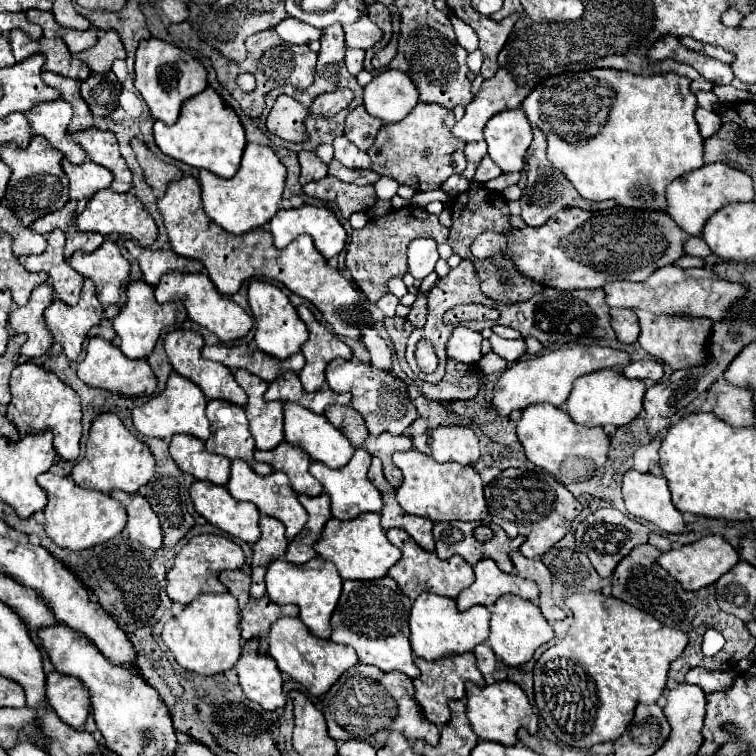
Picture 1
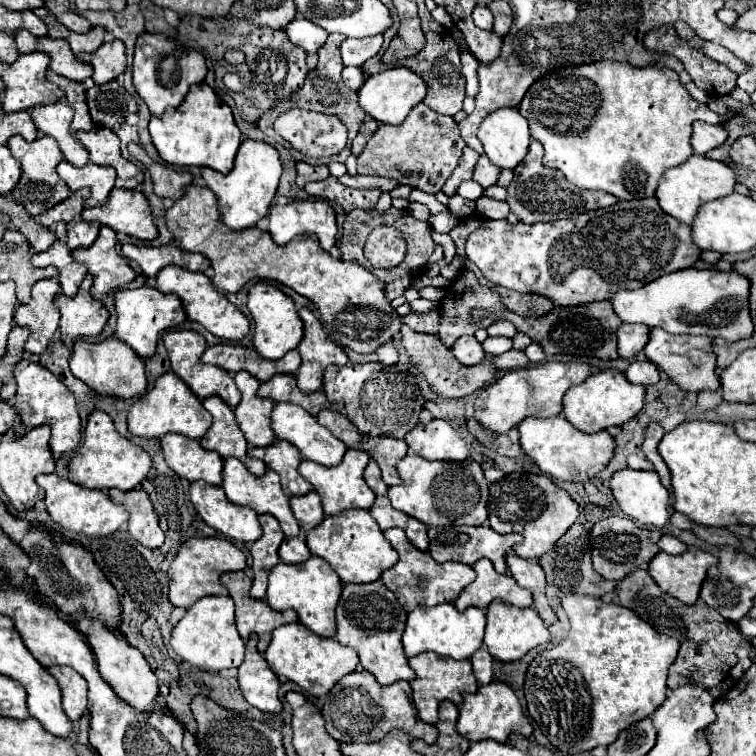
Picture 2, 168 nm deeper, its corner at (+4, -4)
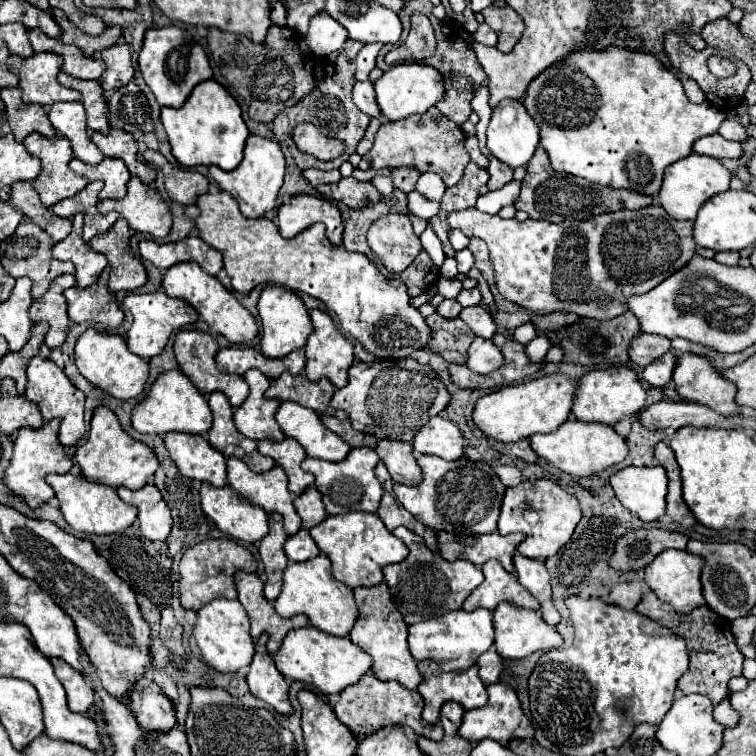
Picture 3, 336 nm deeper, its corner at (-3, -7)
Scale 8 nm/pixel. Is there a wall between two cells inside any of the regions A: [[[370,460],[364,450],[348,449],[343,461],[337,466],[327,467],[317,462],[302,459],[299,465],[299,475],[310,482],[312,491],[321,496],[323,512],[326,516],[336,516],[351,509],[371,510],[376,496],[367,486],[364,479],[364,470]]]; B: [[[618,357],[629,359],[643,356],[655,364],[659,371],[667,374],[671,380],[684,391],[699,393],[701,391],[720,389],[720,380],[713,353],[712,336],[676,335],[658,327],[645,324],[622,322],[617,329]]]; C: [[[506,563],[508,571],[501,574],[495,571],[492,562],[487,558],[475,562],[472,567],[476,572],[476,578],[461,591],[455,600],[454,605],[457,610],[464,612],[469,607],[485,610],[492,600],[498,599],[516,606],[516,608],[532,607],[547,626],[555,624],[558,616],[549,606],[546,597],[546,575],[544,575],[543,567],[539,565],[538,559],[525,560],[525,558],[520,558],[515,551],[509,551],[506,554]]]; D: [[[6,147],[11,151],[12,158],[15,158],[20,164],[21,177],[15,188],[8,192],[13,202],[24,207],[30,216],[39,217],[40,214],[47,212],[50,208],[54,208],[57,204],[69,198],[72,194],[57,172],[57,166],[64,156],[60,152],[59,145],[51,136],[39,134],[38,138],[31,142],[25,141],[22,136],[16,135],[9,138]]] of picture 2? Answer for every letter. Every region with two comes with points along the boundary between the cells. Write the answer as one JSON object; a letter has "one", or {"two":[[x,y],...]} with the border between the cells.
{"A":"one","B":{"two":[[650,327],[647,333],[647,341],[640,353],[641,355]]},"C":{"two":[[507,571],[520,585],[530,592],[533,600],[532,607]]},"D":"one"}

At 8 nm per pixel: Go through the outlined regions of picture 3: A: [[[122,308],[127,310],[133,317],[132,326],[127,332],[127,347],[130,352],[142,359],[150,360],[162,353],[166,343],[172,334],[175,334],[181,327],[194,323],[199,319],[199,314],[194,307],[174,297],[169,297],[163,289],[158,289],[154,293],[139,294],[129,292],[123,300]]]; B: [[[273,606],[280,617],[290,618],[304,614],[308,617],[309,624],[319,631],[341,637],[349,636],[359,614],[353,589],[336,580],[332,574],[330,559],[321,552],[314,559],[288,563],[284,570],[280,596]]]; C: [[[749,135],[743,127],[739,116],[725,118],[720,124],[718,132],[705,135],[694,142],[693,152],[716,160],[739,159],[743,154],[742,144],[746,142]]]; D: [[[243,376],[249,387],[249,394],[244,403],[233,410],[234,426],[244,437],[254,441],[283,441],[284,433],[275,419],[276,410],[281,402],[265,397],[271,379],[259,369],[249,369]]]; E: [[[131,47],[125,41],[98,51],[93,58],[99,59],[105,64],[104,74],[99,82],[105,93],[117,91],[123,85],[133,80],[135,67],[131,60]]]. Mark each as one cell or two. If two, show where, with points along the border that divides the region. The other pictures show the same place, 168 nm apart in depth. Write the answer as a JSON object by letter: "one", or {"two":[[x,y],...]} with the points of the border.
{"A":"one","B":"one","C":{"two":[[716,132],[728,140],[737,141],[741,144]]},"D":"one","E":"one"}

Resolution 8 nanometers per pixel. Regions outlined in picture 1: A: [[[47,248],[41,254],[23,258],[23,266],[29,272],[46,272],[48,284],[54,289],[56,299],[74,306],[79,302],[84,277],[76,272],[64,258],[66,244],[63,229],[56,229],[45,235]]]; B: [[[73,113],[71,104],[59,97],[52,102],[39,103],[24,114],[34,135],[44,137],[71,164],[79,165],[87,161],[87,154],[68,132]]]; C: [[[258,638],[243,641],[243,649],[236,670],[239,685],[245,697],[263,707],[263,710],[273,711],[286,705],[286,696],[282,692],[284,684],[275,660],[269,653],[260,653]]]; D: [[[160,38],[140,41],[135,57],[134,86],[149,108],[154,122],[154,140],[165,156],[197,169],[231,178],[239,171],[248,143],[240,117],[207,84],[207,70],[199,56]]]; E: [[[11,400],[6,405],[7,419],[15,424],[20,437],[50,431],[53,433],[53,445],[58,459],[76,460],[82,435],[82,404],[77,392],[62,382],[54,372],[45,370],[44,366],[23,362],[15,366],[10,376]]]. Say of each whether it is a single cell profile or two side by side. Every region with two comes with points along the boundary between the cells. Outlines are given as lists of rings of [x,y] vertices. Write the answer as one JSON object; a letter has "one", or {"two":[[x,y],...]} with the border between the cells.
{"A":"one","B":"one","C":"one","D":{"two":[[208,87],[181,105],[173,123],[156,120]]},"E":"one"}

